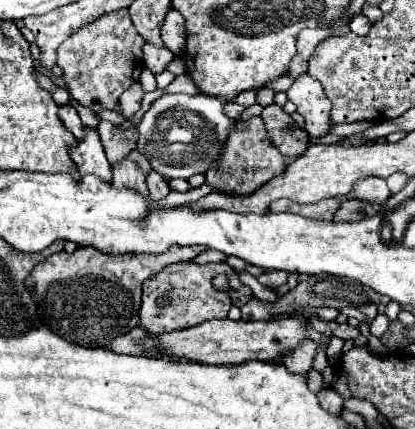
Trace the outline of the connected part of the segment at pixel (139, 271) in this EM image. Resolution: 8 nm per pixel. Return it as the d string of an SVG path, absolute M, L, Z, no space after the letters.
M174 246L162 254L106 254L98 248L76 248L74 254L52 254L24 280L32 294L38 316L54 334L88 348L110 348L110 342L138 326L142 282L164 266L194 260L206 248Z

